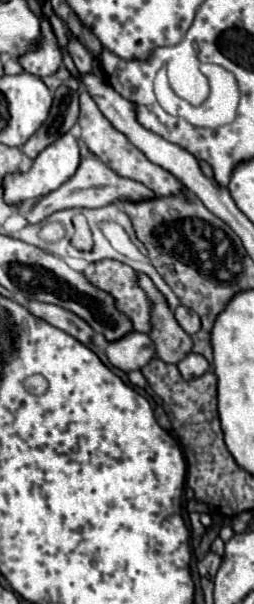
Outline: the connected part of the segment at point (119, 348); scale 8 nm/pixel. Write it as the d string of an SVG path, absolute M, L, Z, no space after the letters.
M129 332L123 338L109 342L105 354L109 364L123 372L141 370L155 356L153 342L141 332Z

